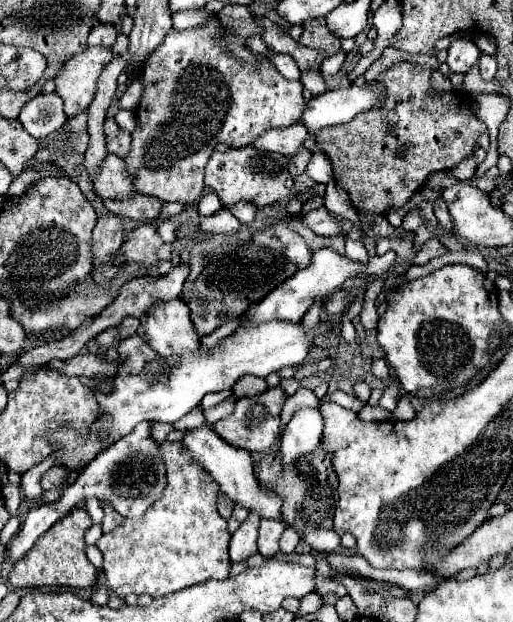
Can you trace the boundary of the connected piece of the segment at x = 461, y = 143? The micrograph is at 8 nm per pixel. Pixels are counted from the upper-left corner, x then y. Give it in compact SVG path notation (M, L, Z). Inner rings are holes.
M395 63L385 73L381 73L373 85L381 85L385 89L385 105L381 109L371 109L369 113L359 113L353 121L345 125L333 125L321 129L317 137L317 145L329 157L333 165L335 181L349 193L353 207L359 213L387 213L391 209L401 209L413 193L417 193L425 179L433 171L453 169L459 161L469 157L481 133L485 133L485 123L473 113L471 99L467 95L455 95L455 91L437 93L431 85L431 69L415 63ZM409 117L419 119L409 127Z

